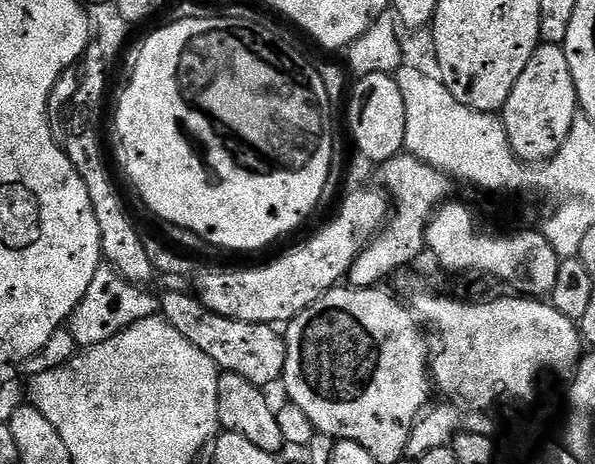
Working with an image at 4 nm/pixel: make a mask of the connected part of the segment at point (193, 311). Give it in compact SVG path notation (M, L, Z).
M191 292L163 294L164 310L162 316L178 331L178 335L190 339L202 355L206 355L216 364L217 370L234 375L242 375L242 379L250 379L250 383L261 387L269 387L281 380L286 367L286 347L283 336L273 326L246 323L229 317L219 317L210 311Z

